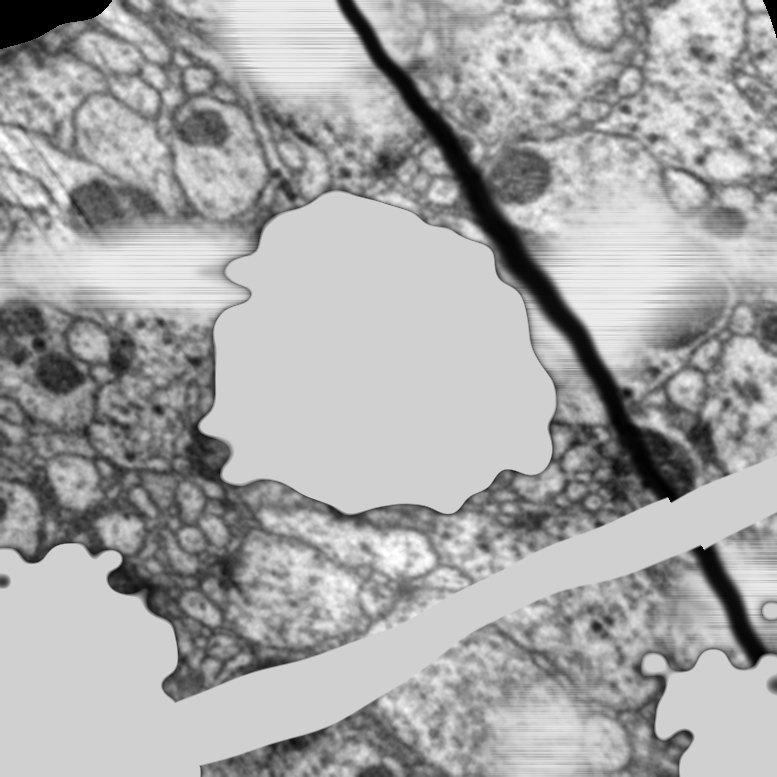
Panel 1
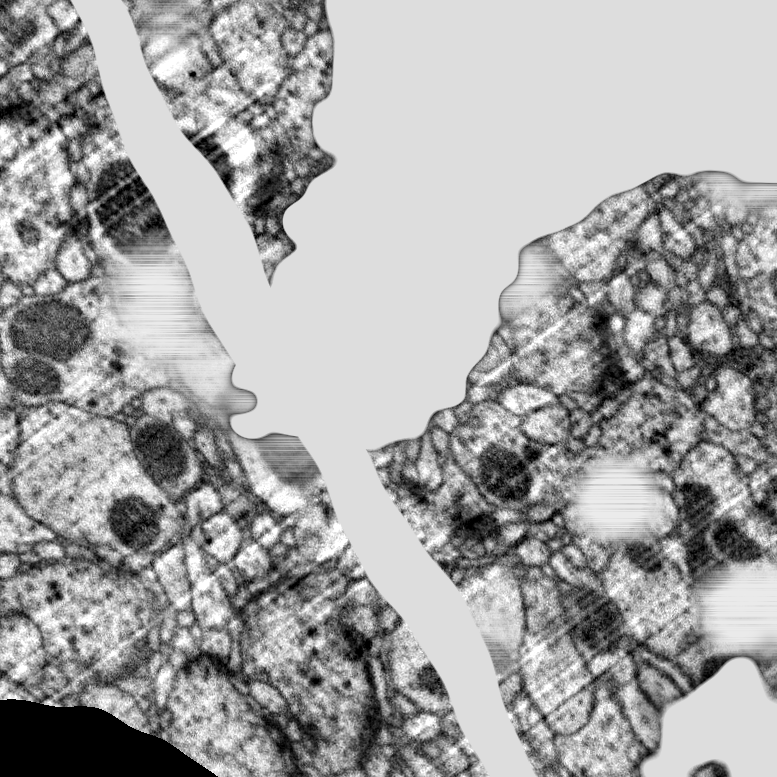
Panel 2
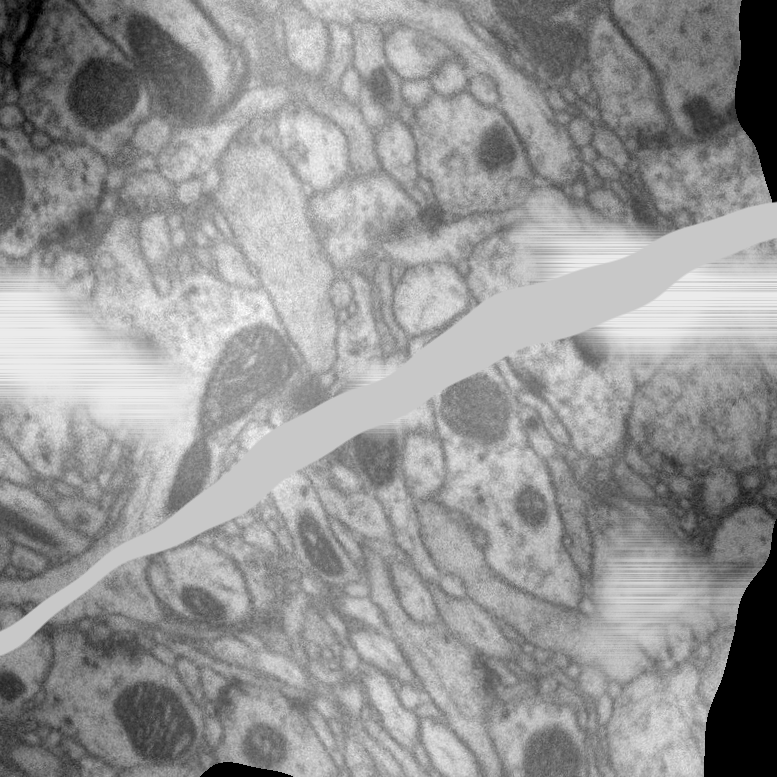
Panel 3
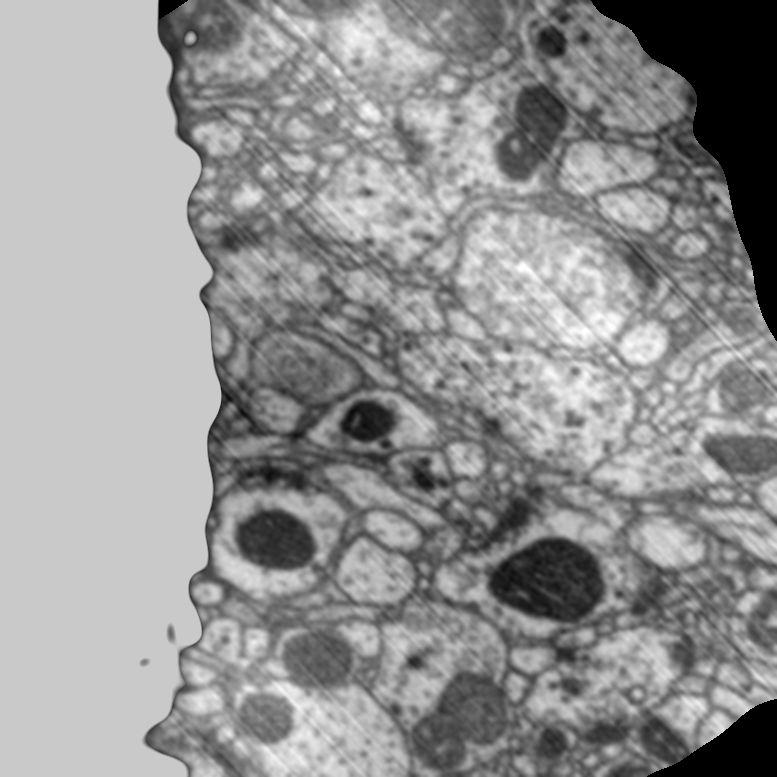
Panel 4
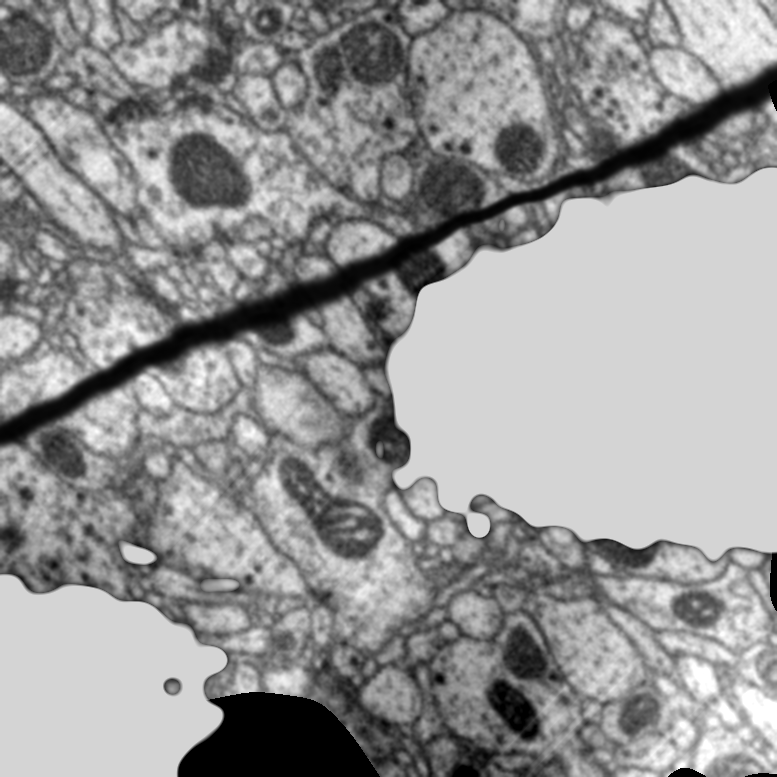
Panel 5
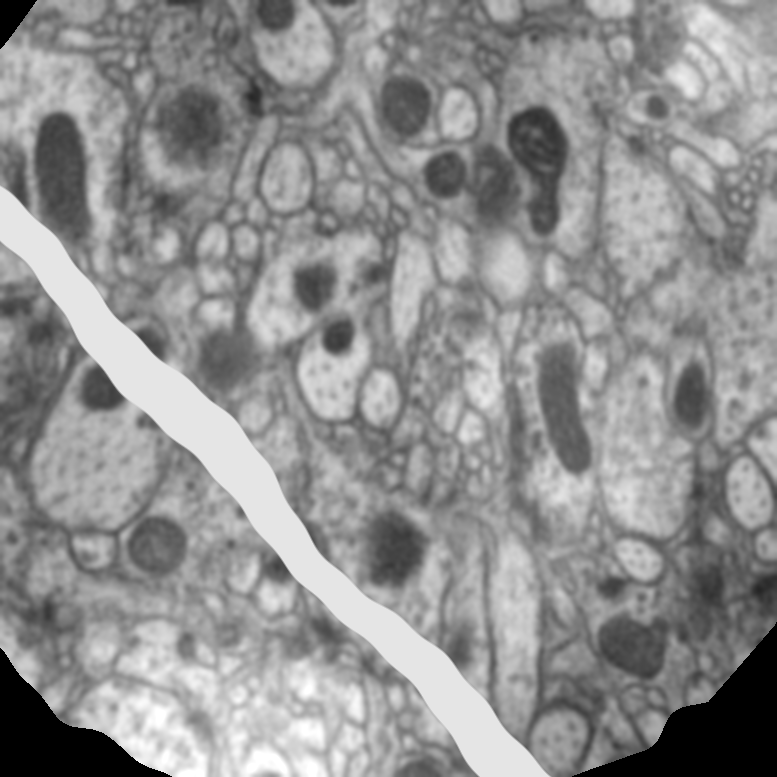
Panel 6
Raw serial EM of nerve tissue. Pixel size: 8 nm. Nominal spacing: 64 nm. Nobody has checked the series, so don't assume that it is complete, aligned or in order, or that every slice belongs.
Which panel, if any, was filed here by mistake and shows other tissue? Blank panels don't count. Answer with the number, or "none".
3

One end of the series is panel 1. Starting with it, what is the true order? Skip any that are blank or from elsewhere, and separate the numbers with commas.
1, 2, 4, 5, 6

